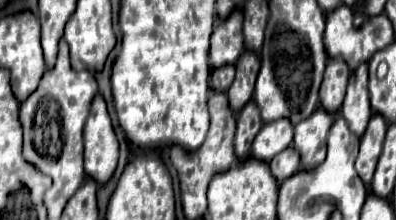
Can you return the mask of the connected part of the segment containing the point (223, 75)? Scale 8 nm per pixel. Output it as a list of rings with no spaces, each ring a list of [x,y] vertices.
[[[225,65],[221,69],[215,69],[211,73],[211,89],[225,93],[231,87],[233,79],[235,79],[235,67],[233,65]]]

